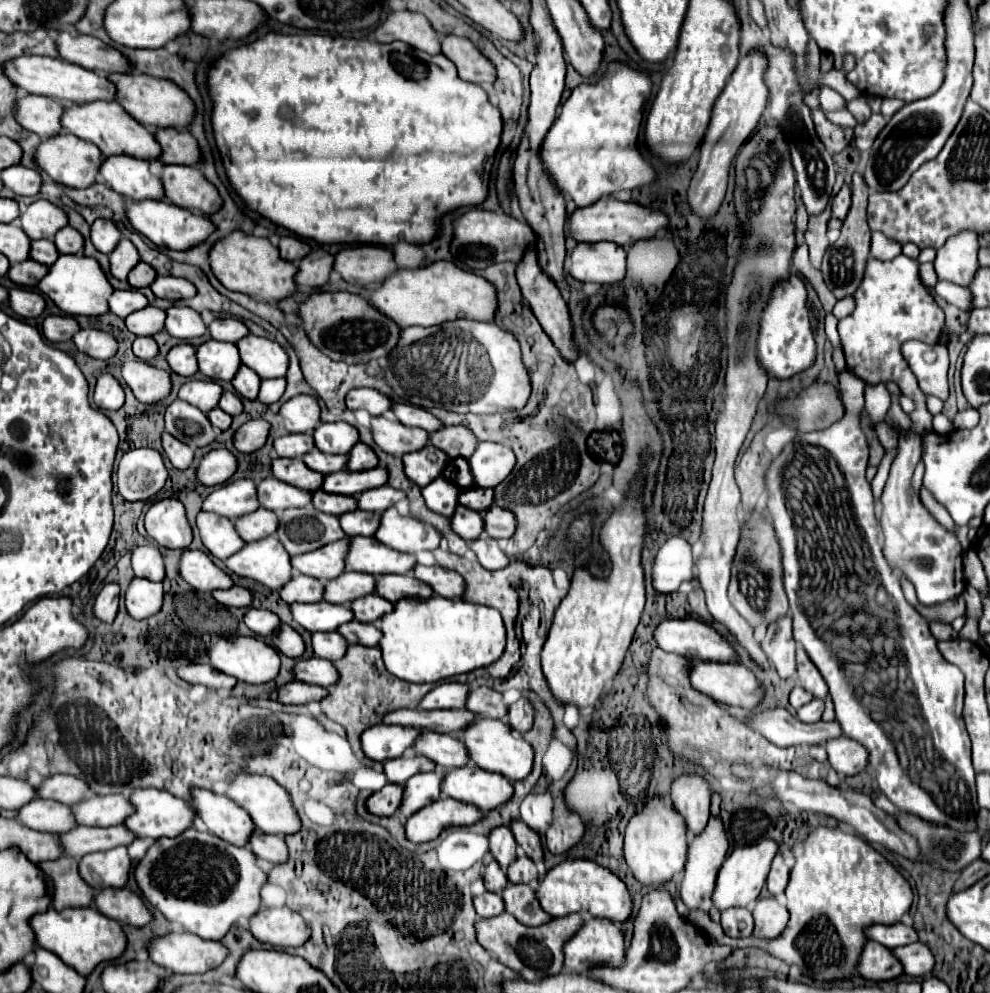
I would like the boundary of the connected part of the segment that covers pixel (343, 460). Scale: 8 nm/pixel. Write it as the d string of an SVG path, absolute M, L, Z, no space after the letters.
M313 448L307 456L303 456L303 462L307 462L307 466L315 472L321 472L325 476L333 474L333 472L339 472L339 470L345 470L347 468L347 460L349 456L333 456L333 454L325 454L317 448Z

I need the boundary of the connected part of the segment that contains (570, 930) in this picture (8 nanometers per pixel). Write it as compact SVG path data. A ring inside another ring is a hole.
M503 912L501 916L479 920L475 924L475 930L479 944L511 970L515 972L535 970L541 976L553 976L559 974L563 968L563 946L567 938L571 938L581 926L583 926L583 916L579 914L571 914L567 918L555 918L551 920L551 924L543 924L539 928L529 928L517 922L511 914Z

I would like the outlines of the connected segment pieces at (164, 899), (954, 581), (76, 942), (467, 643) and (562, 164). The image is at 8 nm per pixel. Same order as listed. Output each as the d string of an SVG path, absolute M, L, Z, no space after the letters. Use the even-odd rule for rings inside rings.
M189 828L187 832L175 836L175 838L163 838L157 840L145 858L135 868L137 884L141 886L145 900L163 912L163 916L171 922L183 924L185 930L203 936L205 940L221 940L229 928L237 922L237 918L251 918L261 908L261 888L267 882L267 872L257 866L257 856L249 848L233 846L219 836L203 834L195 828Z
M901 436L899 438L899 454L891 466L891 472L889 472L889 480L883 488L883 494L879 498L883 510L881 510L881 530L883 530L883 554L889 562L891 568L895 570L903 570L903 576L915 586L917 590L917 598L921 604L939 604L939 602L945 602L945 600L951 600L951 598L957 598L959 594L963 594L965 590L965 576L963 576L963 548L957 540L957 536L953 532L949 532L947 528L943 528L933 516L931 512L923 506L919 494L915 490L919 490L921 486L921 480L924 476L924 464L921 458L921 438L919 436Z
M49 908L43 914L35 914L31 918L31 926L41 948L55 952L67 966L75 968L83 976L89 976L101 962L121 958L127 948L127 936L123 932L123 926L103 916L95 908L67 908L63 912Z
M431 596L427 600L403 598L395 604L395 610L391 614L385 614L381 618L381 632L383 640L379 642L379 648L383 652L387 670L393 676L407 682L437 682L449 676L471 672L493 664L495 660L501 658L505 650L505 624L501 614L495 612L495 608L479 606L461 598L459 600L443 596Z
M613 60L607 64L605 74L595 84L579 84L563 104L561 116L555 120L543 140L543 164L547 166L547 172L551 172L555 186L569 194L577 206L591 206L603 194L633 190L657 180L653 164L643 158L639 150L639 126L643 122L643 108L649 92L651 78L645 72L633 70L625 62Z

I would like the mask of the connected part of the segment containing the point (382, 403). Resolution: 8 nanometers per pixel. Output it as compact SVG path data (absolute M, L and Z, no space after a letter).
M373 388L351 390L347 394L345 402L347 402L349 410L365 408L371 416L383 416L383 414L387 414L393 408L393 400L387 394L383 394L379 390L373 390Z

